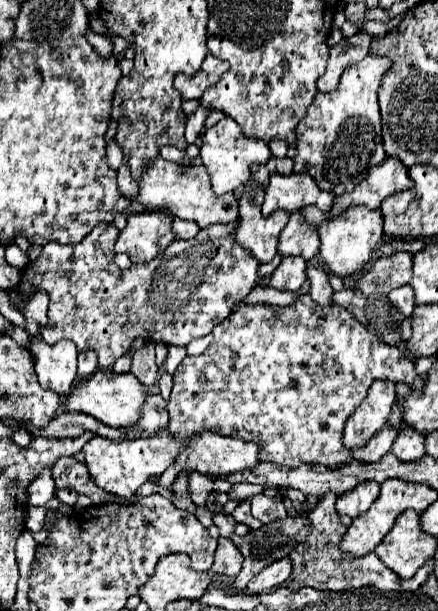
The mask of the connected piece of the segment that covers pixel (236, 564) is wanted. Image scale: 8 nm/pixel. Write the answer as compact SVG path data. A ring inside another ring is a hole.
M220 537L212 571L218 575L236 575L242 567L242 559L244 557L238 553L238 547L230 539Z

